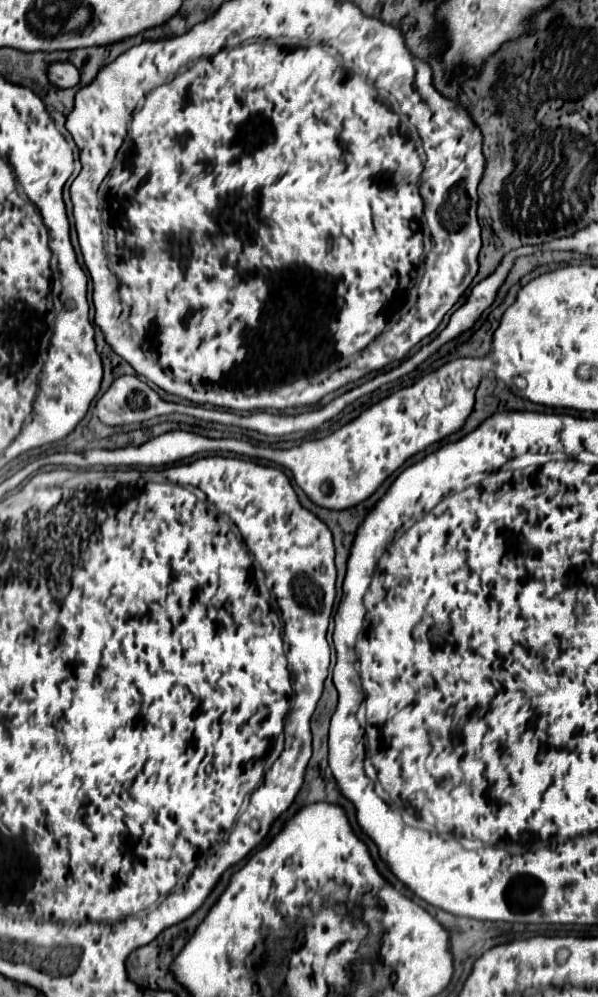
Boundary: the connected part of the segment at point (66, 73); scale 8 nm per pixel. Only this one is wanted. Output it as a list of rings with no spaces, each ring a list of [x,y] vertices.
[[[54,63],[48,69],[48,77],[56,87],[68,89],[80,83],[80,71],[72,63]]]

